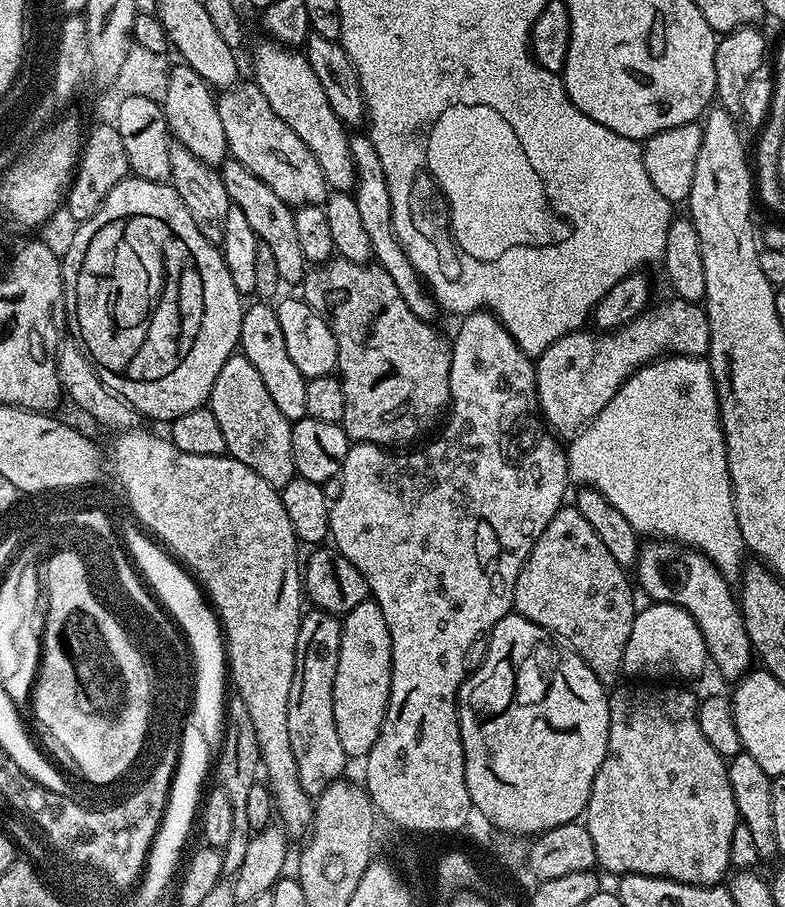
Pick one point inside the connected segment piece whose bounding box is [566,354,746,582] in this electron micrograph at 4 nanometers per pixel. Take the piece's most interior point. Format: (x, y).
(656, 451)

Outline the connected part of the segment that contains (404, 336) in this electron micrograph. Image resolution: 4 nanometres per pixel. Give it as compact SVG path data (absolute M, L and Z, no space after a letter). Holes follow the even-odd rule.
M343 258L325 260L323 264L313 267L302 281L302 296L309 306L314 309L321 307L320 292L328 292L329 302L336 304L332 308L330 323L338 346L338 375L342 390L346 390L346 414L342 427L352 442L381 446L408 444L411 440L418 439L431 426L440 407L443 404L445 407L450 400L450 368L420 368L420 360L428 356L428 344L432 344L432 334L437 329L427 320L412 320L412 316L408 316L410 306L404 308L405 304L396 300L398 286L392 288L393 284L394 278L390 278L390 274L379 264L359 264ZM372 328L376 328L376 336L380 336L380 340L368 340L368 336L372 336ZM412 336L416 336L416 352L412 352L412 348L376 348L376 344L408 344Z

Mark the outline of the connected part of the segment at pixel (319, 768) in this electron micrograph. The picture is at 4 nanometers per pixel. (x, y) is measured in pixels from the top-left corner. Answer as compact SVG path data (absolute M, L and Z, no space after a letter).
M305 611L300 617L294 678L288 695L286 730L290 734L290 750L294 750L294 762L298 766L298 780L302 782L302 790L306 790L306 794L310 797L319 798L335 780L345 775L344 767L350 764L350 757L342 750L342 741L338 738L338 726L334 722L334 674L338 670L340 657L342 620L339 615L330 612L311 611Z

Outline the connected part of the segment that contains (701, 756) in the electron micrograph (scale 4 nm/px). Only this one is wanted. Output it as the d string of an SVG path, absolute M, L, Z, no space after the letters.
M628 684L625 688L619 688L617 687L615 689L617 692L613 691L608 698L610 710L608 749L606 758L594 778L594 786L590 790L586 809L586 827L590 838L594 838L597 865L601 869L604 867L608 872L616 872L615 874L663 876L669 880L681 880L683 884L719 885L730 872L730 838L734 838L734 834L738 831L741 818L734 798L734 790L730 786L725 757L720 756L718 750L710 746L710 742L706 742L706 734L702 734L702 726L698 726L696 717L698 696L687 692L684 688L663 688L660 684Z

